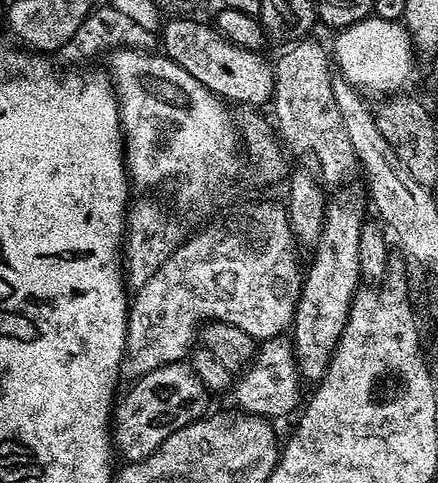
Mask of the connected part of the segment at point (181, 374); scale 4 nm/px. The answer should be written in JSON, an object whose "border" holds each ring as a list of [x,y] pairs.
{"border":[[[186,360],[174,361],[168,365],[157,367],[146,373],[144,377],[138,378],[132,385],[135,386],[124,397],[122,394],[118,398],[113,409],[113,445],[118,456],[120,453],[127,460],[124,462],[140,463],[146,461],[150,451],[156,450],[157,447],[165,443],[175,431],[200,420],[208,412],[207,396],[209,396],[209,390],[204,385],[203,380],[199,378],[199,374],[195,372],[195,368]]]}

